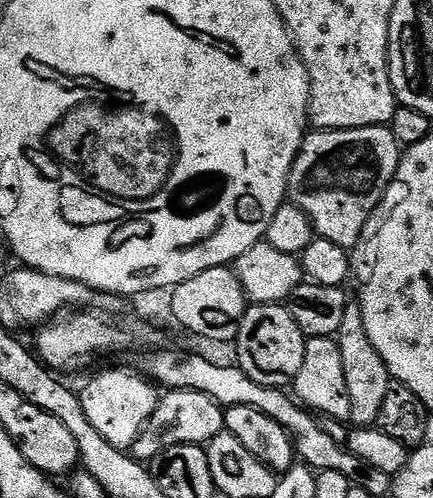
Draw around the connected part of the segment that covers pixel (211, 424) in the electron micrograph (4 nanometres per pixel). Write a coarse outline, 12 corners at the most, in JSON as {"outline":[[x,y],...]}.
{"outline":[[170,390],[136,438],[134,459],[209,444],[226,427],[208,394]]}

